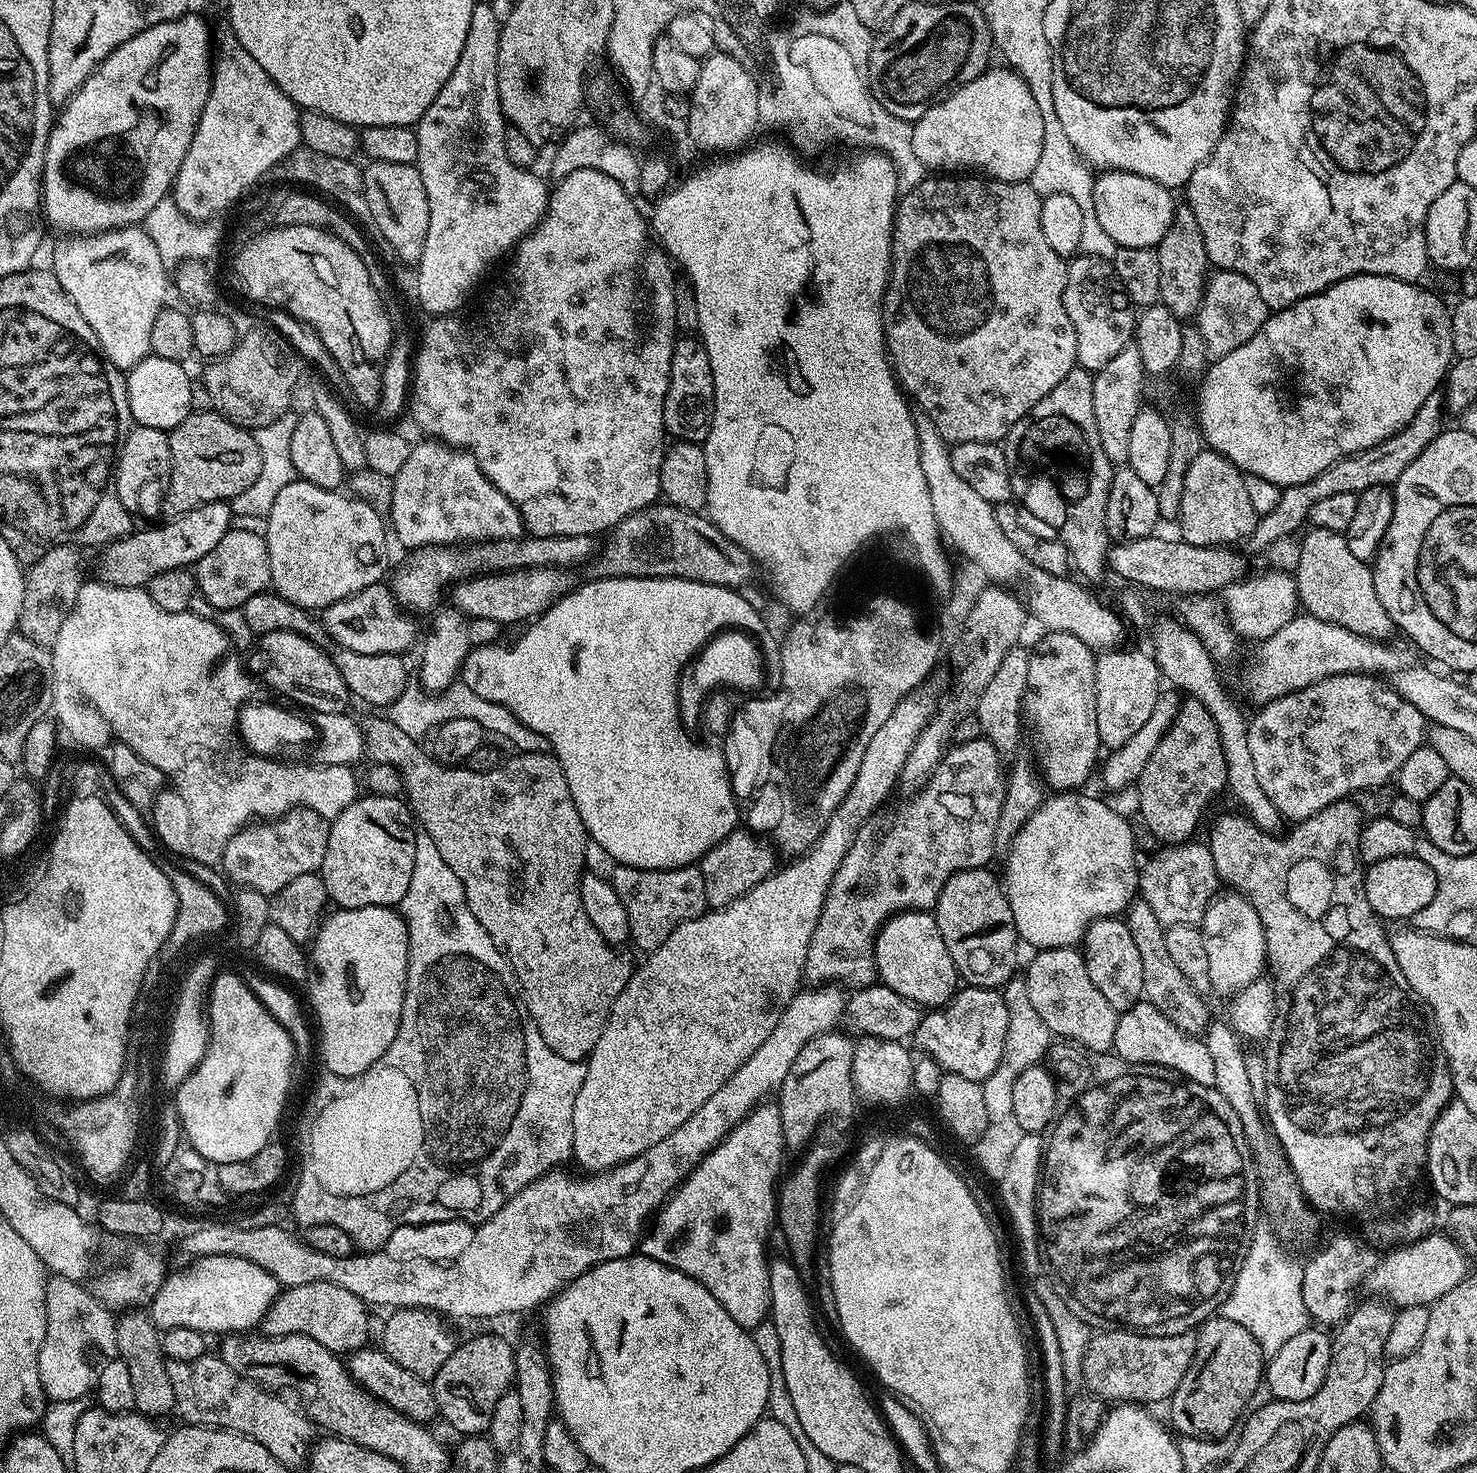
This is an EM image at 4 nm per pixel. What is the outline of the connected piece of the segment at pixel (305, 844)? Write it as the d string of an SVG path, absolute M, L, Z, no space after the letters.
M303 806L292 809L292 811L287 812L285 816L278 816L269 819L269 821L269 824L260 824L264 822L249 823L229 838L227 846L224 847L222 869L224 868L225 874L228 875L234 883L236 883L236 886L253 888L254 890L258 890L261 894L263 894L263 896L271 898L276 895L278 890L282 890L282 886L286 886L290 882L294 882L294 878L302 878L302 874L310 874L311 872L319 873L320 867L324 865L324 859L326 858L326 842L328 841L328 830L330 824L329 821L325 820L324 817L319 816L314 810L310 810Z

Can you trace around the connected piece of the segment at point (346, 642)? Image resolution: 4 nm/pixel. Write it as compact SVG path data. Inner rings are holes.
M383 583L375 584L374 586L366 586L366 590L358 590L358 594L354 594L350 598L342 598L338 602L334 602L329 608L323 609L322 616L324 616L324 624L322 620L322 628L328 631L328 636L333 640L333 645L345 648L351 652L357 652L358 654L370 654L371 656L400 656L404 654L404 651L411 646L416 640L416 624L411 615L405 609L401 608L399 601L396 600L393 589L385 586Z

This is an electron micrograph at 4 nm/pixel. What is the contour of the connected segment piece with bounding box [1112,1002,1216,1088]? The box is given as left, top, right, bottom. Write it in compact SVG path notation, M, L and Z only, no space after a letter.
M1147 1002L1135 1004L1133 1008L1127 1008L1124 1012L1119 1013L1116 1021L1116 1029L1114 1030L1112 1048L1122 1059L1129 1060L1132 1063L1129 1065L1150 1066L1146 1064L1153 1064L1156 1068L1169 1068L1170 1071L1177 1072L1177 1074L1172 1074L1183 1078L1185 1081L1201 1084L1207 1088L1215 1085L1214 1061L1210 1058L1210 1050L1204 1044L1203 1039L1191 1032L1183 1032L1181 1028L1174 1026L1174 1022L1170 1022L1170 1018L1166 1018L1166 1014L1162 1014L1162 1010L1158 1010L1155 1006Z

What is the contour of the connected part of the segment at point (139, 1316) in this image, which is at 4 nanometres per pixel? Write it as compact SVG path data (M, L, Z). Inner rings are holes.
M128 1310L121 1316L124 1317L116 1320L116 1351L119 1359L126 1362L126 1370L130 1370L130 1378L134 1381L135 1411L149 1418L161 1418L176 1406L168 1360L160 1348L161 1333L147 1311Z

